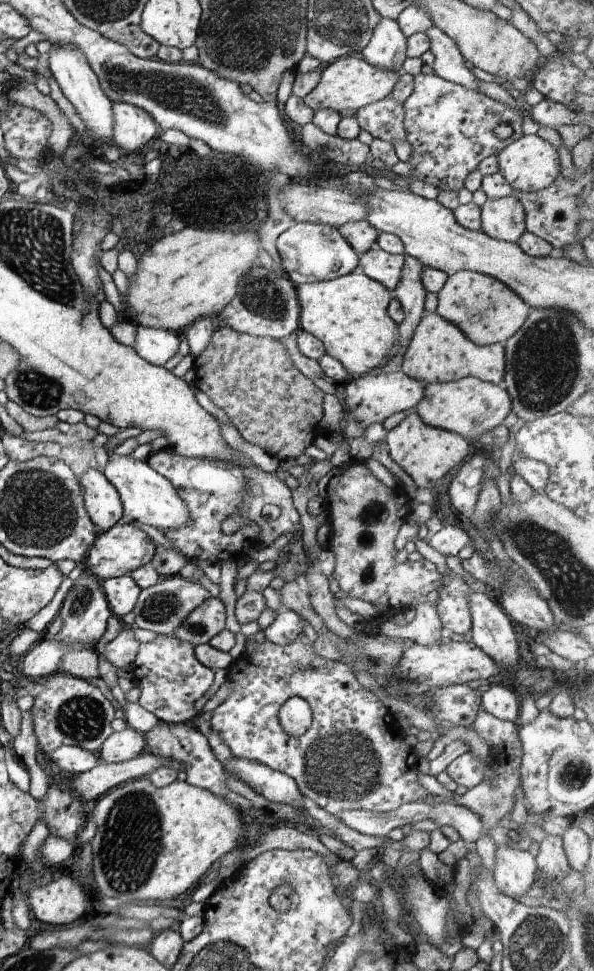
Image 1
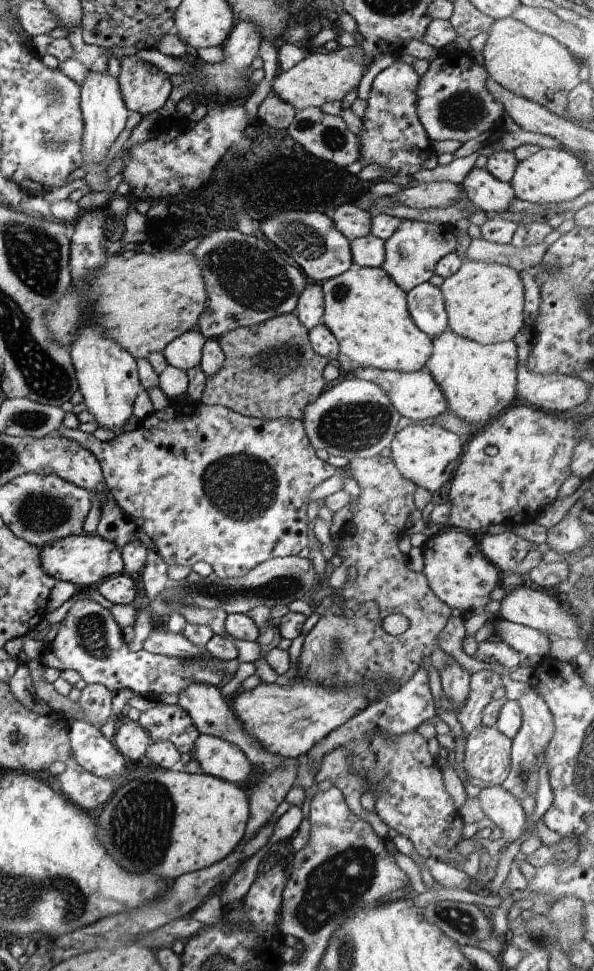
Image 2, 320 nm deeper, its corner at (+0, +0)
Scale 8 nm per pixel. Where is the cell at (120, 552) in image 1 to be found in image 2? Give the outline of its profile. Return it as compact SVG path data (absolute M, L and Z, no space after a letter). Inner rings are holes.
M98 534L70 535L41 546L41 565L57 581L71 582L79 589L96 588L102 579L122 573L125 568L121 550Z

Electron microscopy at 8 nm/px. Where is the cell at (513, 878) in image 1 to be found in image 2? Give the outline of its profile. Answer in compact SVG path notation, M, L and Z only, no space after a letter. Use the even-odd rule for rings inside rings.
M490 785L482 788L477 796L486 816L504 830L503 837L510 844L525 832L526 814L520 801L502 785Z

